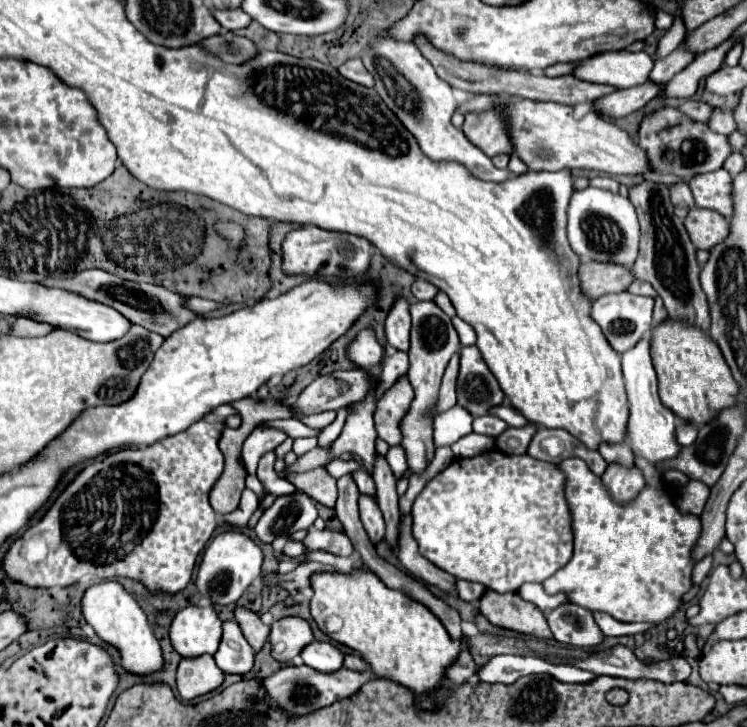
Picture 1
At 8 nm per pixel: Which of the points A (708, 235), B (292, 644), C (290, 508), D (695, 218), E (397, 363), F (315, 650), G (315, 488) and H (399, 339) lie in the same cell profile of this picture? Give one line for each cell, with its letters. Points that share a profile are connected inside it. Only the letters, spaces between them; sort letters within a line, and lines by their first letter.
A D
B
C
E
F
G
H

